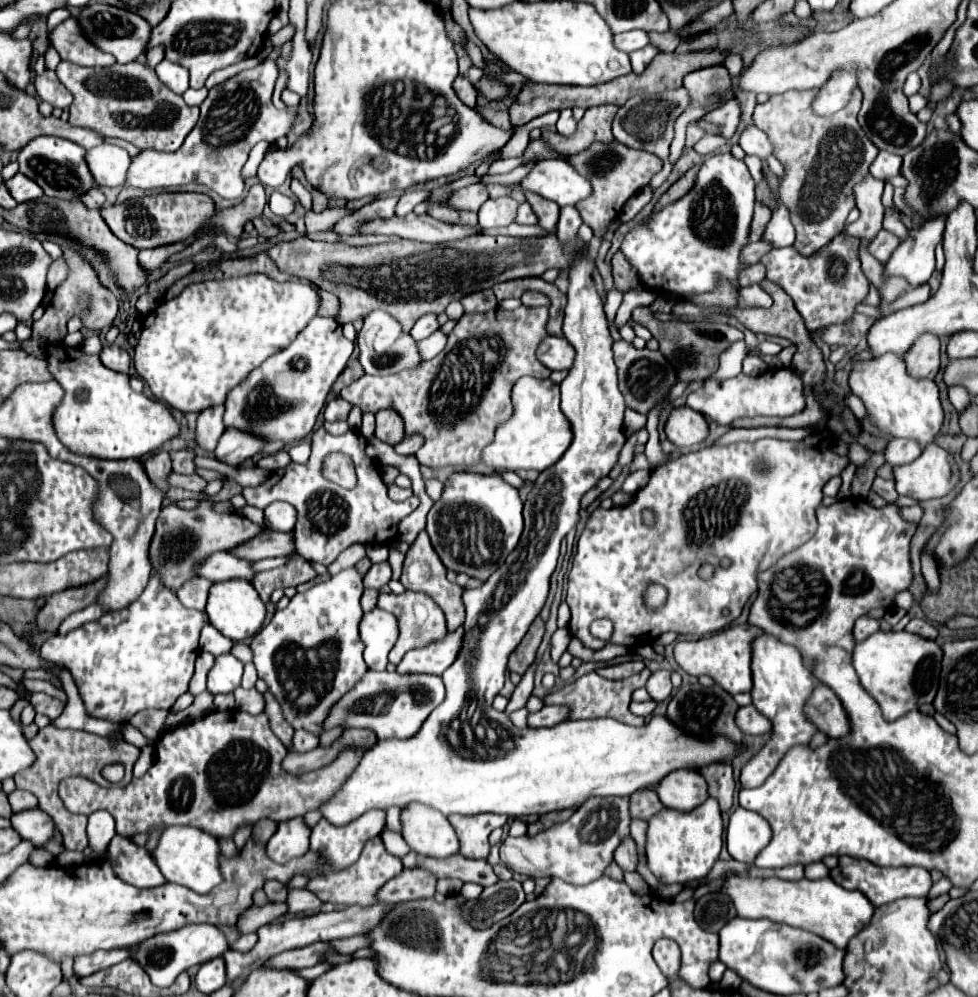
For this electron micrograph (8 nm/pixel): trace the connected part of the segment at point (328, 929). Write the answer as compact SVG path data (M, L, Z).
M376 905L376 907L346 907L346 909L336 909L332 913L316 913L310 917L302 917L302 919L288 919L284 923L274 921L274 925L262 925L256 933L258 933L258 943L246 951L234 951L228 949L224 953L224 961L226 961L226 971L228 971L228 981L238 979L248 975L250 971L262 967L262 963L282 951L288 949L298 949L298 947L306 947L318 941L332 941L332 939L344 939L344 937L352 937L352 935L362 935L364 931L370 931L372 927L378 925L378 921L382 919L382 915L388 911L388 905Z

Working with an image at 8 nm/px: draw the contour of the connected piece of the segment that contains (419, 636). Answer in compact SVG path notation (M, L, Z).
M404 591L402 595L394 595L394 593L380 593L378 597L378 607L390 611L396 615L398 623L400 623L400 641L396 641L394 649L390 651L390 663L398 665L402 661L402 655L410 649L418 649L418 647L426 647L426 643L436 643L438 639L444 639L446 635L446 619L442 609L430 599L430 595L420 593L420 591Z

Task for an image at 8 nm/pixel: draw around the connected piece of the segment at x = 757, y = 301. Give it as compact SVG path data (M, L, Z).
M752 285L748 289L740 289L738 305L740 307L770 307L772 297L766 291L762 291L760 285Z

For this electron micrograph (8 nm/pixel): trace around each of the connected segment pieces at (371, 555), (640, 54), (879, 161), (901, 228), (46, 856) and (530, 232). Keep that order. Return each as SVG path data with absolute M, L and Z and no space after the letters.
M366 545L366 555L372 563L386 561L388 559L388 549L386 549L386 545Z
M646 45L644 49L638 49L638 51L632 51L630 53L630 61L632 61L632 69L634 73L642 73L648 63L654 59L654 55L658 53L658 49L654 45Z
M880 151L878 157L874 159L874 163L870 165L870 175L874 175L876 179L890 179L900 175L900 165L902 165L902 157Z
M888 207L886 209L886 215L884 215L884 229L888 229L888 231L892 231L892 233L896 233L898 237L906 237L906 233L908 233L908 229L906 229L906 225L904 225L904 221L902 221L902 211L898 209L898 207Z
M39 847L32 852L30 863L35 866L45 866L53 860L51 853L48 853L44 848Z
M510 223L508 227L486 231L486 235L488 233L490 235L514 235L514 237L540 237L540 235L548 235L540 225L518 225L518 223Z

